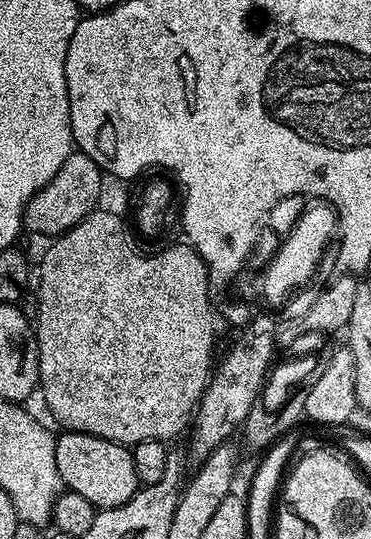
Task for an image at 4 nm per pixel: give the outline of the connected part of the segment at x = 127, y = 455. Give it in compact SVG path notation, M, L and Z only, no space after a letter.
M64 431L61 434L56 437L54 463L67 492L82 495L82 499L101 510L122 507L122 503L126 503L141 488L134 471L132 450L127 444L107 441L104 437L95 437L89 433Z

